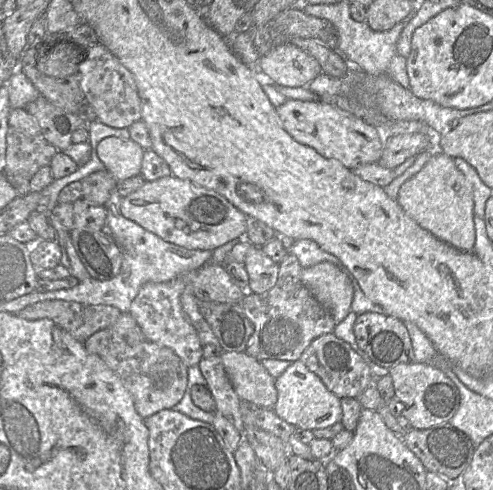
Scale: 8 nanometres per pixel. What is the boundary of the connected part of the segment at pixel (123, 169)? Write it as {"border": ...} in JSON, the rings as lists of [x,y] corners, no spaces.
{"border":[[[106,137],[97,145],[97,155],[117,181],[141,172],[144,149],[131,139]]]}

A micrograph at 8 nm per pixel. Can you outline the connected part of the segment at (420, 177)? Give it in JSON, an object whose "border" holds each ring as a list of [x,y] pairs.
{"border":[[[440,151],[435,153],[417,174],[401,186],[398,203],[410,218],[438,239],[459,250],[473,251],[475,227],[472,186],[456,167],[452,157]]]}

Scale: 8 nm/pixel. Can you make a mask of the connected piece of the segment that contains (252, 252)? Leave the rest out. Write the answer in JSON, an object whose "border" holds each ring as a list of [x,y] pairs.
{"border":[[[250,247],[244,266],[249,276],[251,293],[266,293],[276,284],[279,264],[268,257],[260,247]]]}

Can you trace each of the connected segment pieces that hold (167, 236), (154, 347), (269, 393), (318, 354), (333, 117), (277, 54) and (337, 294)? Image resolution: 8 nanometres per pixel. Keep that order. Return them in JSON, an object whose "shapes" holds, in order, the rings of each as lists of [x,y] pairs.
{"shapes":[[[[170,175],[146,181],[121,199],[121,214],[166,242],[191,249],[210,250],[245,237],[247,216],[219,193]]],[[[111,328],[94,333],[84,346],[89,353],[99,356],[120,378],[143,419],[161,410],[172,409],[183,398],[188,383],[188,367],[170,348],[150,341],[127,341]]],[[[222,352],[225,371],[242,401],[255,407],[273,409],[278,394],[275,379],[260,361],[246,352]]],[[[333,332],[314,339],[302,353],[300,361],[339,399],[357,398],[370,384],[375,384],[376,378],[373,377],[367,363]]],[[[287,100],[276,107],[284,129],[299,143],[314,148],[320,155],[354,168],[377,163],[382,155],[384,139],[378,129],[329,103]]],[[[290,43],[278,45],[260,57],[258,69],[264,77],[285,87],[308,86],[322,73],[314,57]]],[[[320,262],[301,273],[302,283],[332,316],[336,325],[351,312],[353,287],[346,275],[330,262]]]]}

